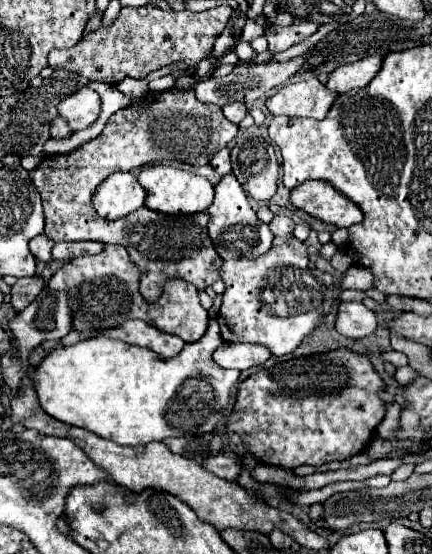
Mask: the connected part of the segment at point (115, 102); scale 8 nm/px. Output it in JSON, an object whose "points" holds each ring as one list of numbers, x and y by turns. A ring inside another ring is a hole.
{"points":[[89,82,87,86,89,86,89,88,93,88,93,90,101,96,101,100,103,100,101,116,103,116,105,120,109,120,109,116,111,116,113,112,117,112,117,110,121,110,121,108,125,108,125,106,129,106,129,104,133,102,133,98,131,98,131,96,125,96,125,94,123,94,123,92,119,92,119,90,117,90,117,86,113,86,113,84]]}

